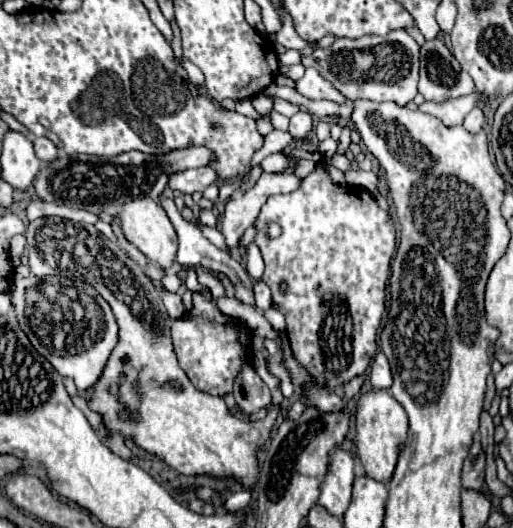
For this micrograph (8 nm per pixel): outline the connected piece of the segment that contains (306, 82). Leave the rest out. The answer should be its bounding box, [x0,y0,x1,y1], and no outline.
[297,67,347,105]

